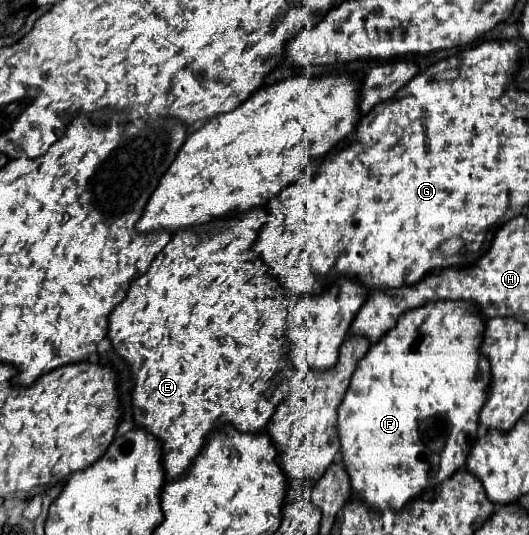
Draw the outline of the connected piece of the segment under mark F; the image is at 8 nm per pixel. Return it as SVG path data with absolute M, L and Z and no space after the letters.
M449 300L429 302L429 304L421 306L421 308L405 312L397 320L397 326L393 330L389 330L377 344L373 344L369 348L369 352L365 354L365 358L359 362L357 372L351 378L349 390L347 390L347 394L345 394L345 398L343 398L341 406L339 406L337 434L339 434L339 444L341 444L341 458L343 458L345 470L347 470L349 480L351 480L351 490L371 510L389 512L389 514L399 512L413 498L417 498L423 490L441 484L445 478L453 476L457 470L463 468L465 454L469 454L471 444L477 440L479 410L481 410L481 406L483 406L483 402L487 398L487 386L489 386L489 362L479 354L479 344L483 340L483 330L485 330L485 322L477 316L477 310L473 308L473 304L467 304L467 302L449 302Z

